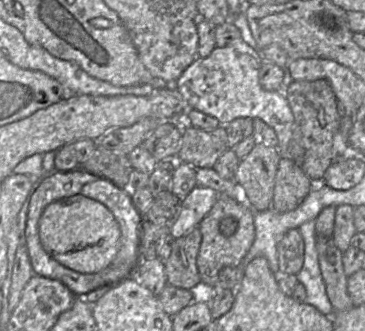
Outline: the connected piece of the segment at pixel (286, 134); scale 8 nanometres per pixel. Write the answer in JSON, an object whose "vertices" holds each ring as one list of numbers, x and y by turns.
{"vertices":[[241,38,225,47,215,47,206,58,196,59,183,71,173,84,180,92,188,107,216,118,220,125,226,125,237,118,259,118,271,127,278,138,277,150,281,157,287,156,287,149,293,134,294,116,282,91,264,90,259,83,262,55]]}

